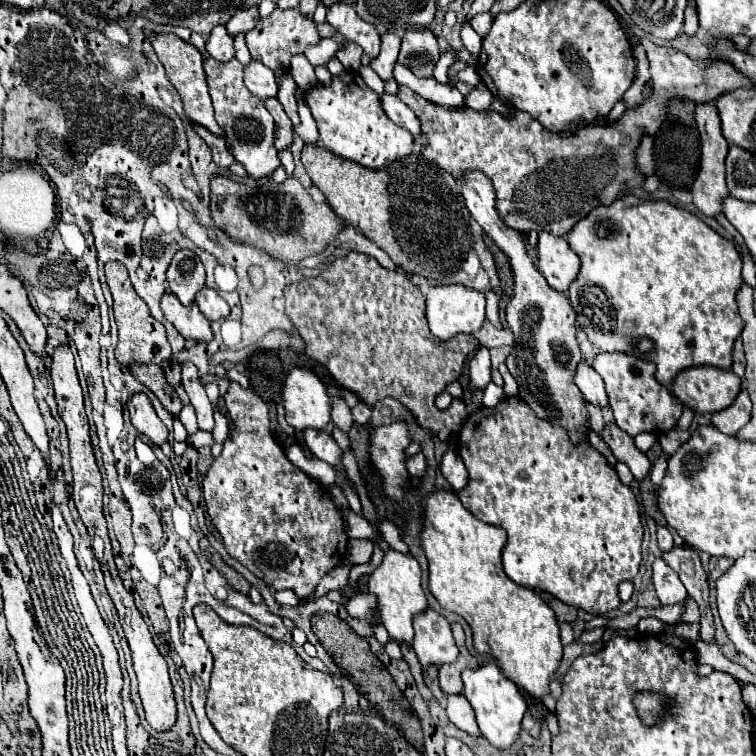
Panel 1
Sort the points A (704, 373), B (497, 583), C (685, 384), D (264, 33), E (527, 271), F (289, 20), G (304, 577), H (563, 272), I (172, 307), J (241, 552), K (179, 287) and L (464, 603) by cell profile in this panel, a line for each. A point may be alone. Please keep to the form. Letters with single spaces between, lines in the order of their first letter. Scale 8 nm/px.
A C
B L
D F
E
G J
H
I
K

